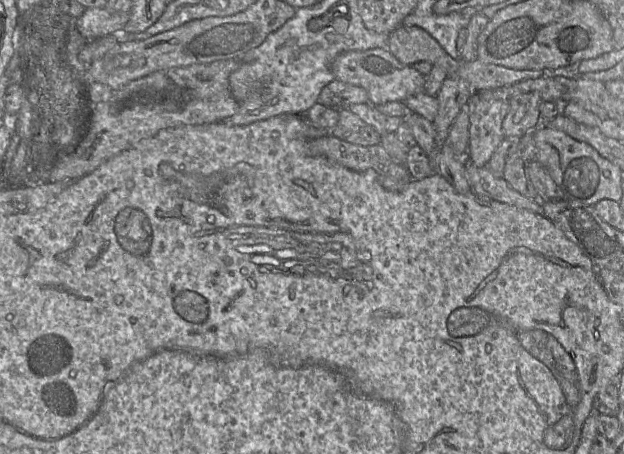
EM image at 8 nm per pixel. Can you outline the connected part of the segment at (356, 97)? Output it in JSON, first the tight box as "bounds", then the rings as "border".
{"bounds":[318,79,368,109],"border":[[[334,79],[320,92],[318,103],[333,109],[348,109],[350,105],[368,103],[365,89]]]}

